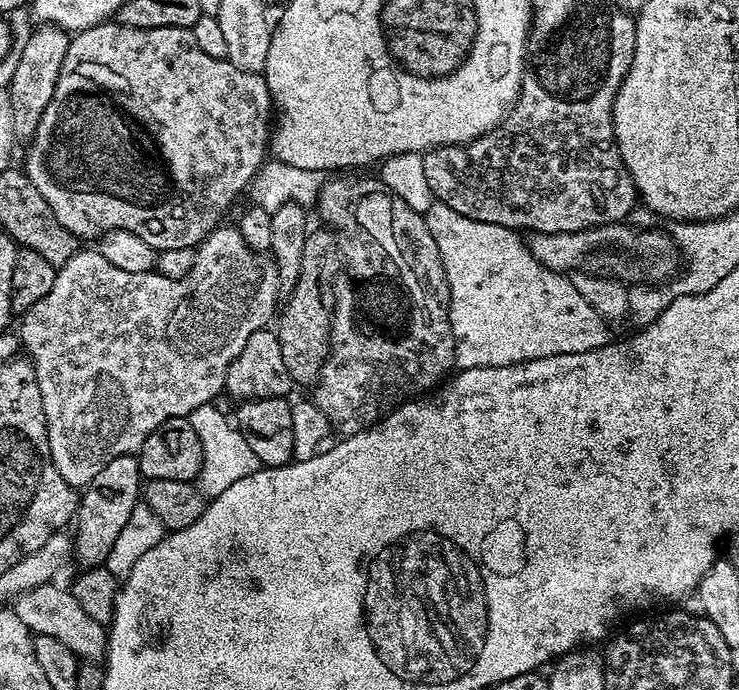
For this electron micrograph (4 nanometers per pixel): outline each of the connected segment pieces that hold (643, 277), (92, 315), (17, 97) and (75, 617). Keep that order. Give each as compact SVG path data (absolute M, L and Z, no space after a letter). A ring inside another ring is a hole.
M631 223L600 224L597 228L587 228L581 232L559 232L546 234L537 232L527 241L528 249L550 270L571 274L577 270L589 274L599 274L604 278L622 280L632 286L655 286L665 283L677 275L682 268L682 257L675 239L672 240L664 232L639 232L631 228Z
M217 226L199 244L195 249L196 256L193 265L182 278L164 277L156 270L130 274L129 271L118 270L113 263L102 256L99 250L92 250L92 252L78 250L70 258L70 262L63 264L57 271L54 286L50 286L47 294L40 301L34 302L34 306L30 306L30 310L26 310L19 317L18 337L27 359L32 361L34 374L38 378L42 410L48 427L52 465L56 467L58 474L62 474L62 478L66 478L66 482L72 488L82 490L90 482L90 478L94 478L94 474L98 474L98 470L102 470L102 466L106 466L106 462L112 461L113 458L139 453L142 442L146 442L146 438L154 434L154 430L158 430L162 422L179 416L187 418L194 410L198 410L198 406L213 403L217 399L215 396L225 391L224 379L230 362L234 362L234 358L242 354L242 346L246 346L250 334L265 327L273 319L278 308L276 296L281 295L275 260L271 255L250 250L250 246L246 246L242 234L235 227L224 227Z
M40 24L23 47L18 70L7 86L10 110L14 114L12 129L17 141L31 140L32 135L38 130L42 110L46 110L46 106L50 106L50 98L54 98L54 86L58 86L58 74L62 70L62 62L66 62L69 39L69 33L62 28L57 28L55 24Z
M53 582L38 586L34 590L26 590L14 602L14 610L18 614L18 618L22 618L22 622L28 627L29 632L36 636L58 638L58 642L66 642L66 646L70 646L72 653L81 661L103 661L104 654L108 651L107 627L98 622L94 622L94 618L90 618L90 614L86 614L86 610L82 610L82 606L78 606L78 600L74 598L71 590L67 587L59 588L58 585L59 583Z

